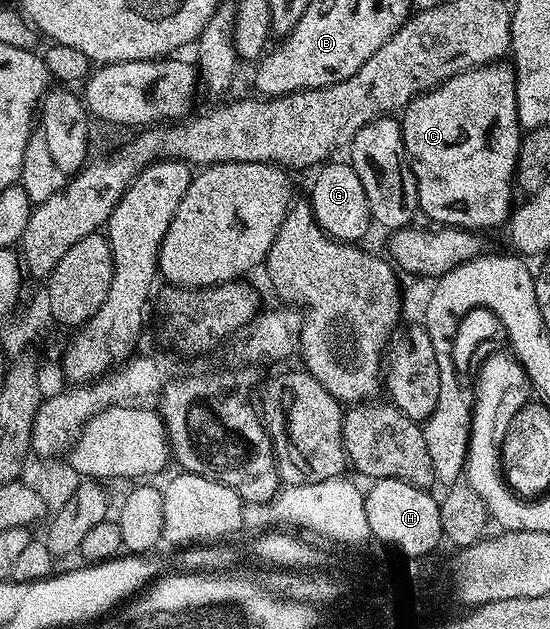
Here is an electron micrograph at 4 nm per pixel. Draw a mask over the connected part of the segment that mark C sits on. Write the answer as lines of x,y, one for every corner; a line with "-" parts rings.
508,62
495,64
483,64
477,68
466,70
462,74
454,74
446,82
437,84
429,92
424,92
414,99
402,110
400,129
404,139
404,155
408,158
408,164
418,186
418,198
420,199
419,211
429,216
431,223
436,226
451,226
453,228
467,228
469,230
481,230
480,228
496,228
505,223
514,211
512,204
512,192
514,193
514,181
516,179
516,163
520,153
520,141
522,129
518,118
518,98
516,97
516,69

